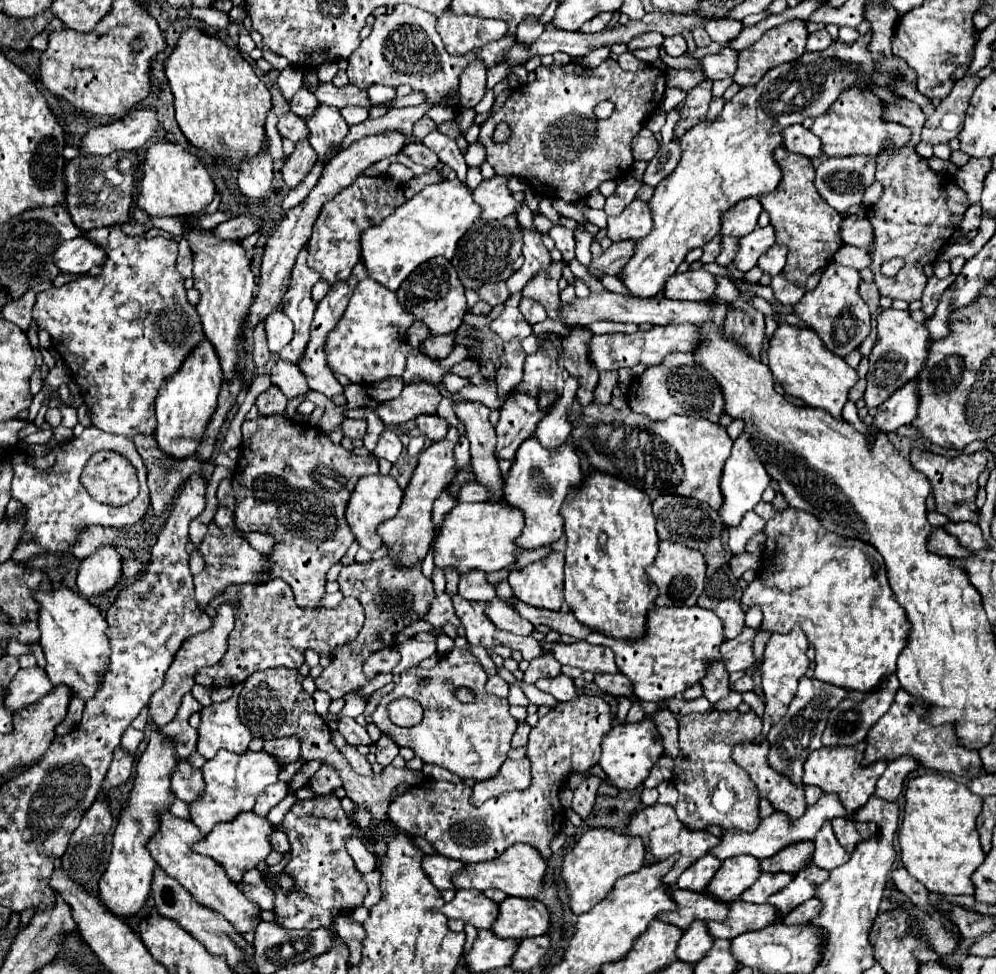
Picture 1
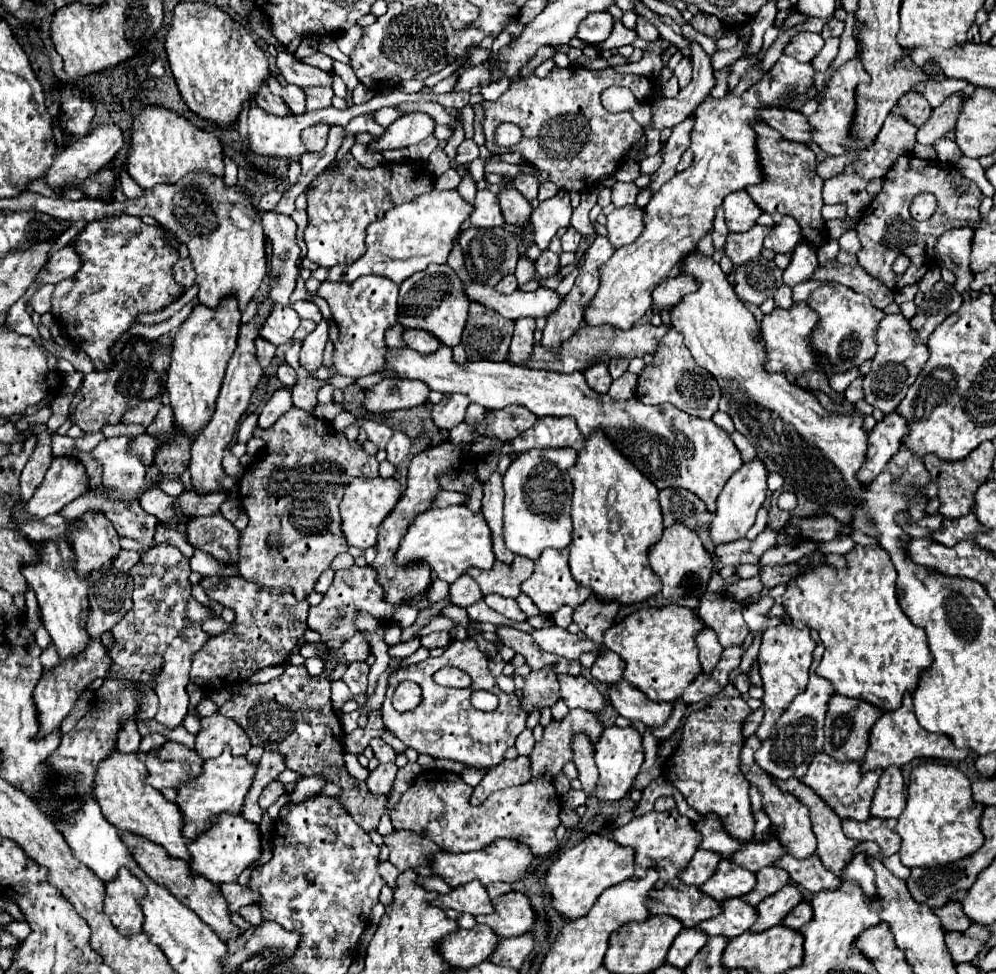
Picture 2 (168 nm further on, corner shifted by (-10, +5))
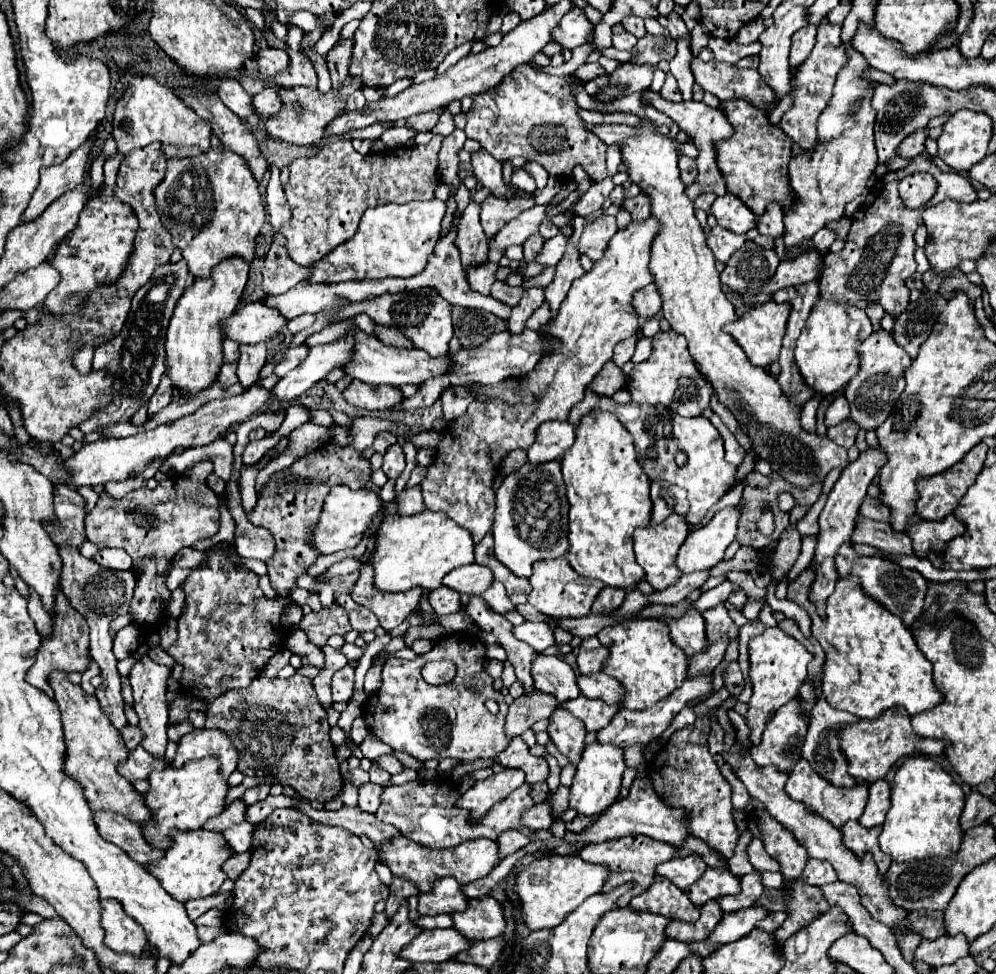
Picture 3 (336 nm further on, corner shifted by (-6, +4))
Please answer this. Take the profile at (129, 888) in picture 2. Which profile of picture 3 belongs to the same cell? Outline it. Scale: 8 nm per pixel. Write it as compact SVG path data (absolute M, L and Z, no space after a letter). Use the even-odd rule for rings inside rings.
M102 900L102 918L100 924L106 932L104 944L112 948L114 952L130 952L134 956L140 956L142 950L146 950L146 932L134 918L126 916L122 910L122 904L118 900Z

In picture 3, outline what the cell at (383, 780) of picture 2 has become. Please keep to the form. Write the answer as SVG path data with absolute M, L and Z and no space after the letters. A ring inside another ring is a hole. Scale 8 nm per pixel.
M364 784L360 788L360 798L358 798L358 806L364 810L364 812L370 812L370 814L376 814L378 806L380 806L380 794L382 794L382 788L378 784Z

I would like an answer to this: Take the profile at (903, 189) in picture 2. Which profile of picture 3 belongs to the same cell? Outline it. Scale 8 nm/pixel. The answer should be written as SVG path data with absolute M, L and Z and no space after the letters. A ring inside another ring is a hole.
M926 152L910 160L906 168L898 172L888 172L876 182L876 188L866 196L866 202L858 210L858 214L852 216L852 226L844 250L824 256L820 298L852 304L856 308L866 308L868 304L876 302L890 316L898 316L902 314L902 310L906 310L910 302L910 290L906 288L906 280L916 272L914 232L922 224L922 208L906 208L898 196L898 184L904 176L912 172L928 172L938 180L938 192L934 194L932 204L938 204L946 198L956 202L974 202L978 198L968 178L956 172L942 172L938 166L934 166L932 156Z

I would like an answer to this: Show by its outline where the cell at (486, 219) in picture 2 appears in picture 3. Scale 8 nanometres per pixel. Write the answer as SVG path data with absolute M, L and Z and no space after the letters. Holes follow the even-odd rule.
M470 202L458 222L458 236L454 244L460 250L460 260L462 260L464 270L472 266L480 266L482 262L488 260L486 234L482 234L478 210L480 210L480 204Z

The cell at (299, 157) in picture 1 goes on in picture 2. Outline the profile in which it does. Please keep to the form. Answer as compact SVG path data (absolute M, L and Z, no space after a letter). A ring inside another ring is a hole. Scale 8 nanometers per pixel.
M318 123L318 125L304 129L302 131L302 143L304 143L306 151L308 153L320 153L326 147L328 131L330 131L330 127L326 123Z

